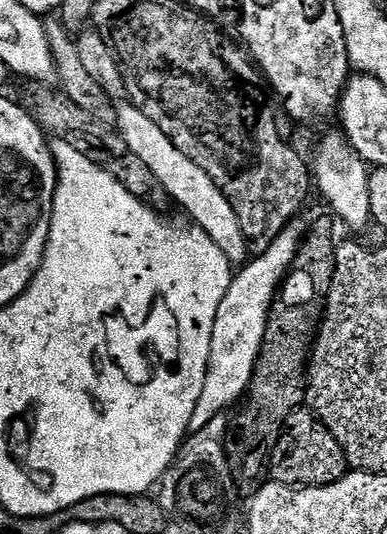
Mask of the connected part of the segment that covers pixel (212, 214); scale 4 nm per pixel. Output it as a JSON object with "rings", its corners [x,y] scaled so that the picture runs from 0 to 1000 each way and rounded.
{"rings":[[[346,197],[307,200],[302,245],[339,288],[364,294],[364,301],[385,309],[385,318],[393,320],[395,331],[406,331],[426,365],[432,358],[437,371],[455,373],[483,393],[491,416],[540,436],[540,444],[550,444],[550,459],[561,459],[561,466],[581,474],[599,496],[636,494],[643,485],[643,457],[623,429],[623,414],[612,414],[602,384],[592,384],[581,361],[561,354],[550,331],[540,331],[540,324],[530,324],[519,309],[499,309],[499,301],[488,301],[488,294],[478,294],[478,287],[468,287],[468,279],[457,279],[457,272],[447,272],[447,264],[426,257],[426,249],[416,249],[416,242],[406,242],[406,234],[395,234],[395,227],[375,219],[375,212]]]}

